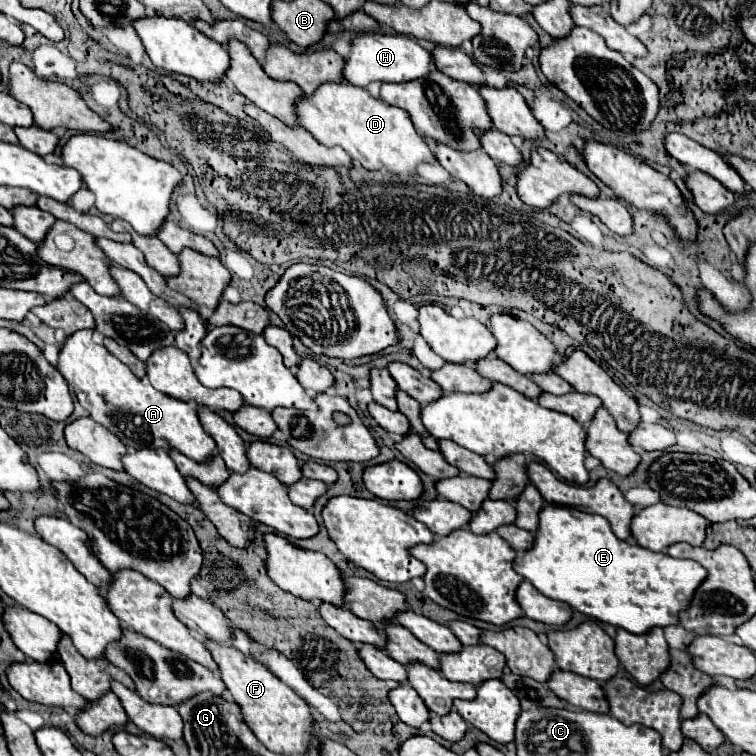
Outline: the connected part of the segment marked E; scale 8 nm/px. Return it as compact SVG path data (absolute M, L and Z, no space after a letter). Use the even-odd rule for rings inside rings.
M544 505L540 511L540 529L536 533L534 547L518 555L514 561L514 571L528 579L542 595L562 601L572 609L614 627L622 627L634 635L648 633L652 627L668 627L680 623L680 611L690 607L690 601L708 577L706 569L690 559L674 559L666 553L654 553L636 545L634 541L620 541L610 523L600 515L586 515L578 509Z

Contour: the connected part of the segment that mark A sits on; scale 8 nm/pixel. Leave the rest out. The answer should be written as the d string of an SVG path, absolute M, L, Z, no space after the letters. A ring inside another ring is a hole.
M92 331L70 335L60 351L58 371L74 389L80 405L94 421L112 431L130 449L174 449L196 463L206 463L216 449L214 439L204 431L196 407L158 393L148 381L138 379L122 361L92 341Z

